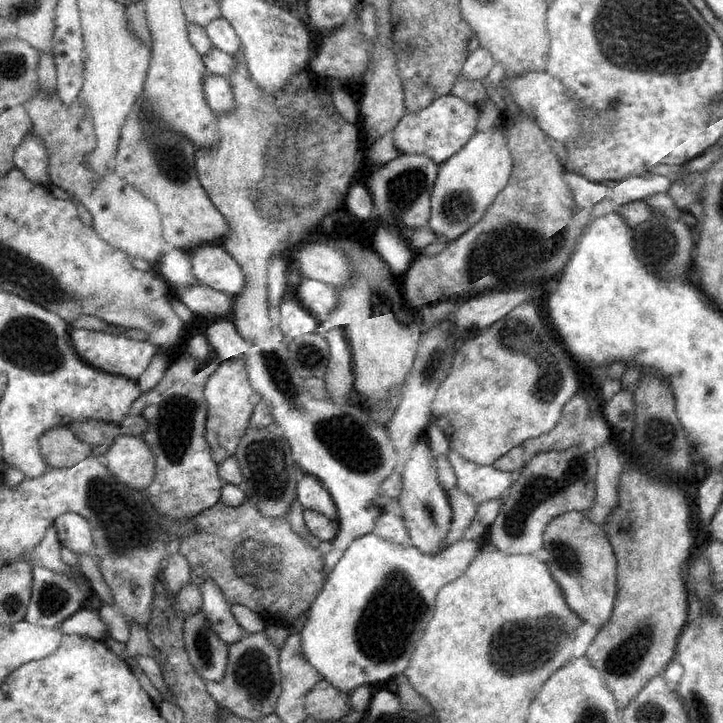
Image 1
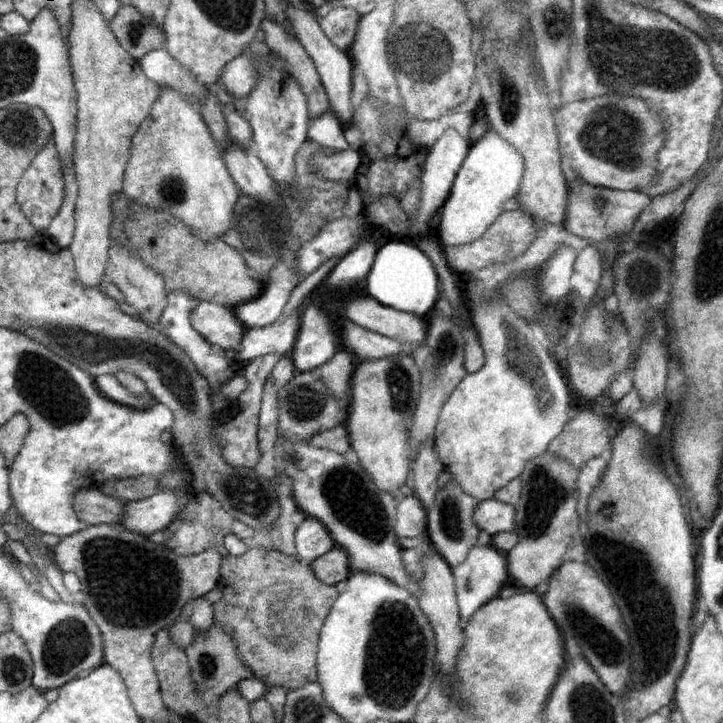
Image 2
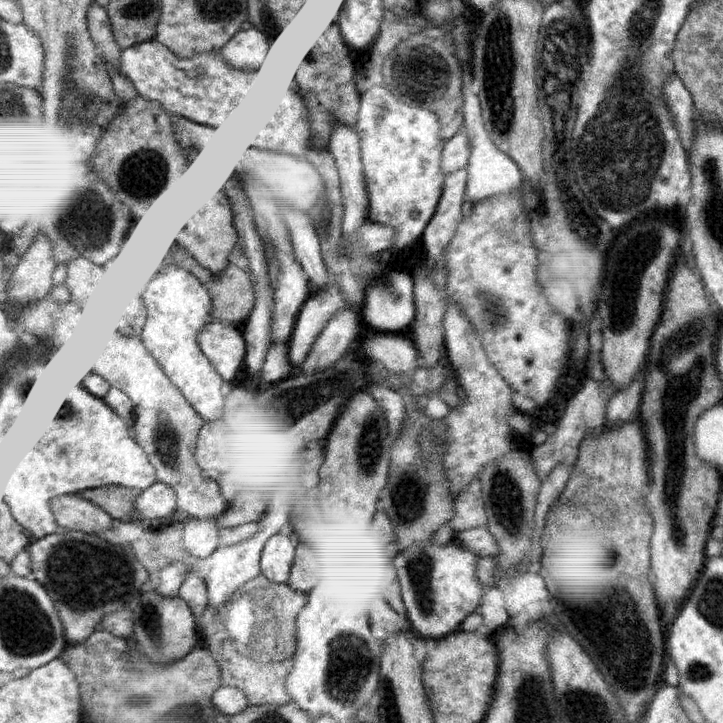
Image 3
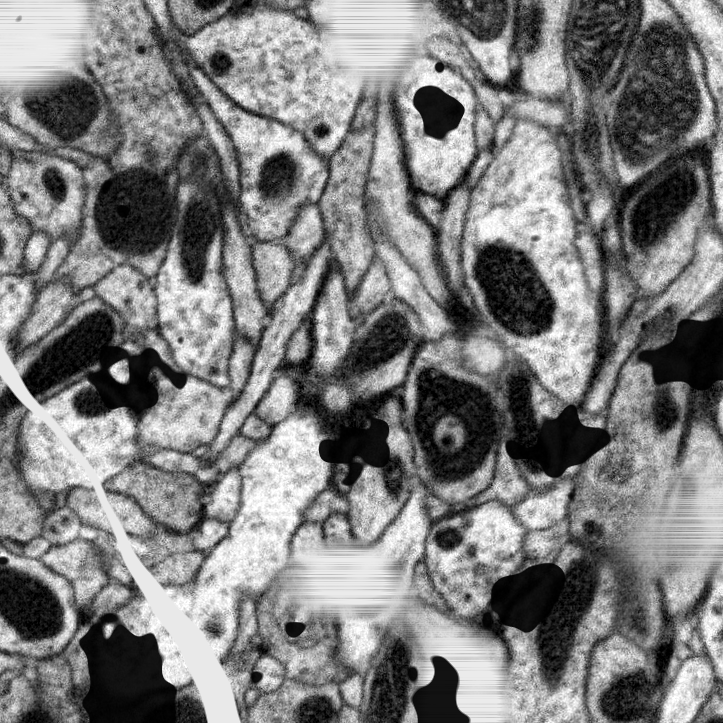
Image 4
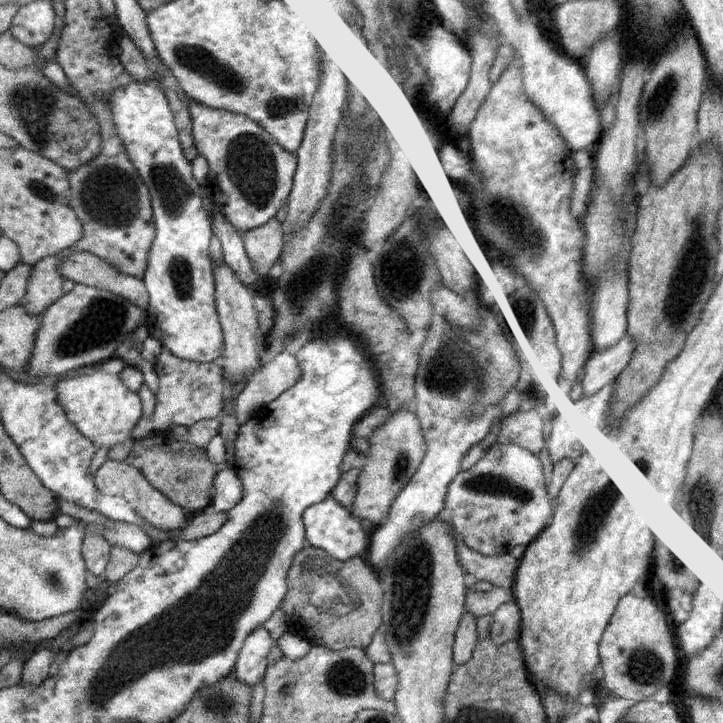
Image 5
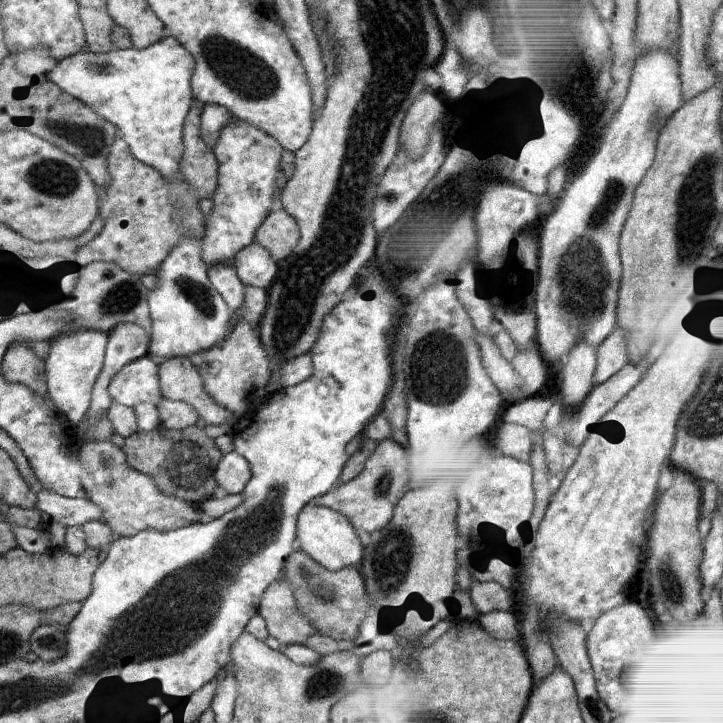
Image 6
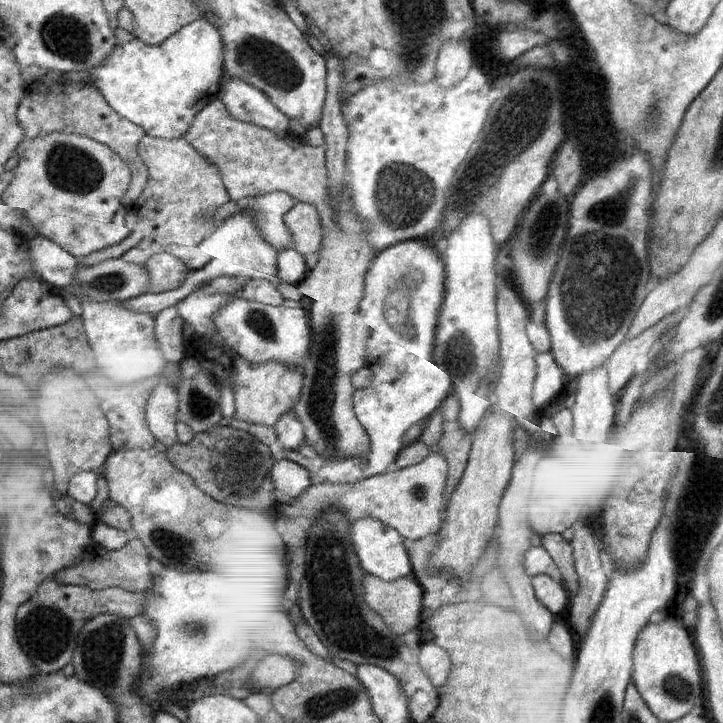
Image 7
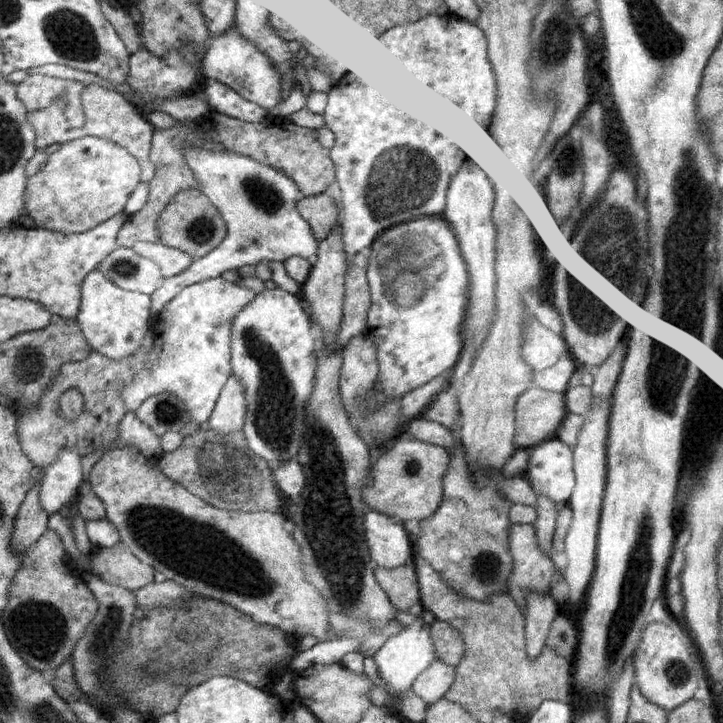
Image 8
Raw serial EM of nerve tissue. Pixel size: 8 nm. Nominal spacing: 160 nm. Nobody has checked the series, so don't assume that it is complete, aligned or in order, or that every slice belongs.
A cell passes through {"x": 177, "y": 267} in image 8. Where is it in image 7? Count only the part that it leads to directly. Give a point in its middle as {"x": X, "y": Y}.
{"x": 167, "y": 273}

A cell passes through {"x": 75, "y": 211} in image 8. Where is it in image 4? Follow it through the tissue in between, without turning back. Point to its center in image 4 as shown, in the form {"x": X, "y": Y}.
{"x": 49, "y": 190}

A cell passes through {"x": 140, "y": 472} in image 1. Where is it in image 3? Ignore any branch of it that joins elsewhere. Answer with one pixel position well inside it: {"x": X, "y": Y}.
{"x": 158, "y": 503}

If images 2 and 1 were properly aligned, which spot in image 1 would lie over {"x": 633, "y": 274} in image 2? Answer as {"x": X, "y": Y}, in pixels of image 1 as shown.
{"x": 645, "y": 238}

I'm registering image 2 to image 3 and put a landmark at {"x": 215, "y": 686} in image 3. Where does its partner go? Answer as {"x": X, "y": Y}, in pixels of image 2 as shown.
{"x": 260, "y": 676}

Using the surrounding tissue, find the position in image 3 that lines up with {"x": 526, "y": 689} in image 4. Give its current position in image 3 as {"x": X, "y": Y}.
{"x": 504, "y": 707}

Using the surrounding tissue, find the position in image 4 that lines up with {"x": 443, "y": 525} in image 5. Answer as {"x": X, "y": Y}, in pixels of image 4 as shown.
{"x": 422, "y": 571}

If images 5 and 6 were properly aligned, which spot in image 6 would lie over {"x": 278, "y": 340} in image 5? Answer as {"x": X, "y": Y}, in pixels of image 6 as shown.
{"x": 282, "y": 327}

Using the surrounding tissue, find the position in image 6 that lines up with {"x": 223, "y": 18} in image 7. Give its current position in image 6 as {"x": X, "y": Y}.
{"x": 201, "y": 28}

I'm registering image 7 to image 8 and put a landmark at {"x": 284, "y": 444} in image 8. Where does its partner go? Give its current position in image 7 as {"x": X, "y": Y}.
{"x": 297, "y": 453}

